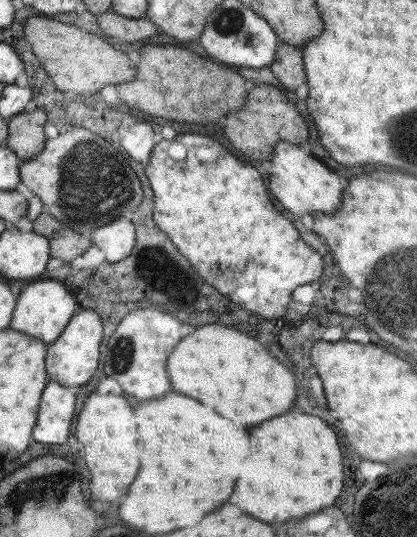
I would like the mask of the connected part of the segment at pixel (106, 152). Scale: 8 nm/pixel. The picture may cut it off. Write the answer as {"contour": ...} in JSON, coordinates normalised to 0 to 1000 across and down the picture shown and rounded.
{"contour":[[[175,238],[175,246],[158,242],[132,257],[110,257],[106,274],[89,291],[55,300],[46,313],[48,341],[103,378],[103,393],[118,402],[156,417],[161,425],[175,425],[189,436],[204,436],[213,443],[223,425],[242,425],[271,410],[285,410],[300,402],[300,395],[314,395],[338,376],[338,346],[324,328],[324,320],[309,313],[309,305],[295,298],[295,291],[257,268],[233,250],[218,250],[199,238]]]}

